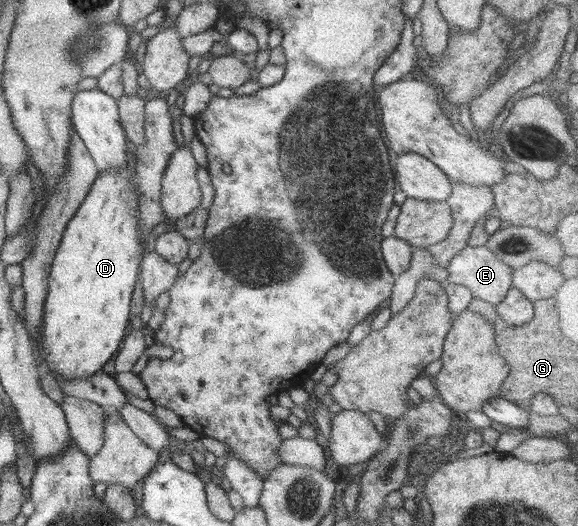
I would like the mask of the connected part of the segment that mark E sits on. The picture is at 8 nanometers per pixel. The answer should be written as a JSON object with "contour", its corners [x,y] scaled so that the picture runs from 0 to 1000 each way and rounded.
{"contour":[[[804,468],[787,489],[780,490],[770,513],[775,515],[777,523],[765,538],[768,549],[772,540],[808,546],[820,567],[836,568],[837,574],[855,582],[863,580],[888,546],[889,510],[867,496],[860,485],[839,468]]]}

